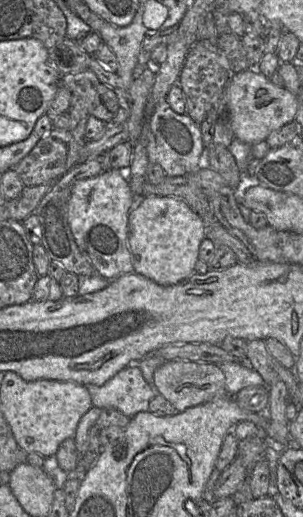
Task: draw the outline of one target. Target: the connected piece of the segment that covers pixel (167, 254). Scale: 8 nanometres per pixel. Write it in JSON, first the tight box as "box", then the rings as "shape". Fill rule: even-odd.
{"box":[129,196,205,286],"shape":[[[148,196],[138,199],[129,213],[129,250],[134,272],[162,286],[177,284],[195,272],[204,237],[205,227],[201,217],[176,197]]]}

